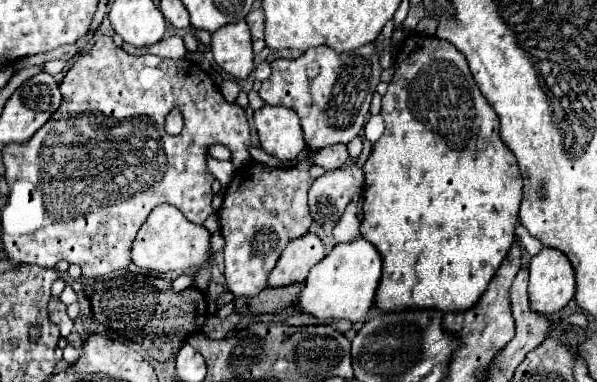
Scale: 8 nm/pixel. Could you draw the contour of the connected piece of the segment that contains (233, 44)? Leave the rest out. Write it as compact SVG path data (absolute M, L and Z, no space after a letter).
M244 20L228 24L212 34L212 56L216 64L234 80L246 80L254 70L250 30Z

